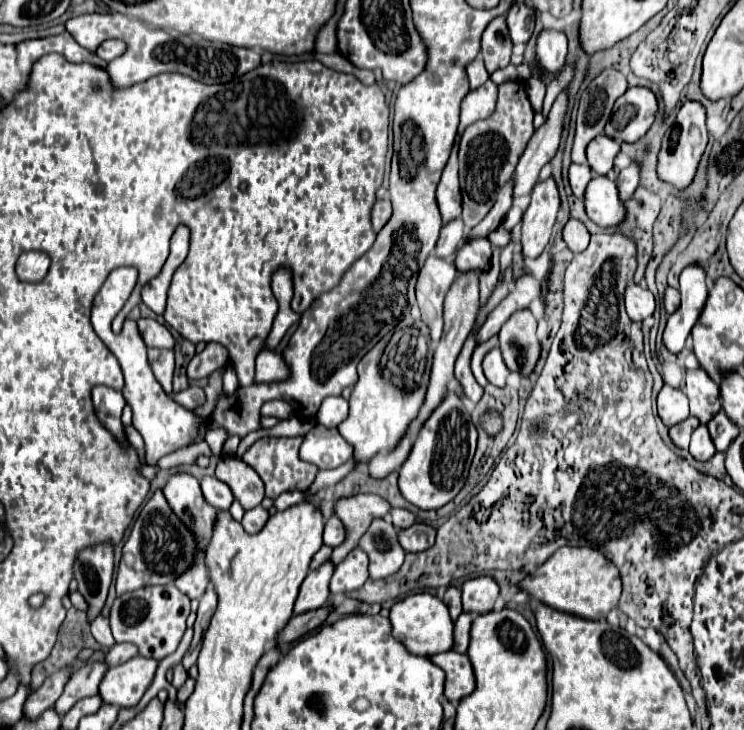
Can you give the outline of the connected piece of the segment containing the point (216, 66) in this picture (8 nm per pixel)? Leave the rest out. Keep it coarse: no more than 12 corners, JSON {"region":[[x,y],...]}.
{"region":[[82,14],[66,30],[96,50],[118,88],[162,72],[224,84],[260,66],[260,54],[172,36],[124,14]]}

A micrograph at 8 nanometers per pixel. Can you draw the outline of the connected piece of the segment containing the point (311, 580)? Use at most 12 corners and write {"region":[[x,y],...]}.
{"region":[[332,560],[310,572],[294,612],[302,614],[326,604],[328,584],[336,570]]}

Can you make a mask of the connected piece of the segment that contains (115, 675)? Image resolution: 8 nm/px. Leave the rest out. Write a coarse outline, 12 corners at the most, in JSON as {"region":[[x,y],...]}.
{"region":[[136,656],[108,668],[106,704],[134,708],[154,680],[158,660]]}

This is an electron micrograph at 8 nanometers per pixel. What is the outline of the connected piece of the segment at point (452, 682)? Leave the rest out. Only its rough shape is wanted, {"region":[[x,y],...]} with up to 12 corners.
{"region":[[454,650],[430,658],[446,672],[444,696],[458,704],[474,692],[466,654]]}

